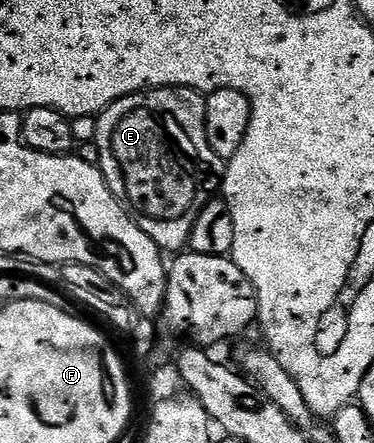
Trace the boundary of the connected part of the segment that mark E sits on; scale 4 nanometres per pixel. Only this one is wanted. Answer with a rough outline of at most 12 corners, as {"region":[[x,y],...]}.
{"region":[[205,93],[99,113],[98,167],[165,253],[221,191]]}

